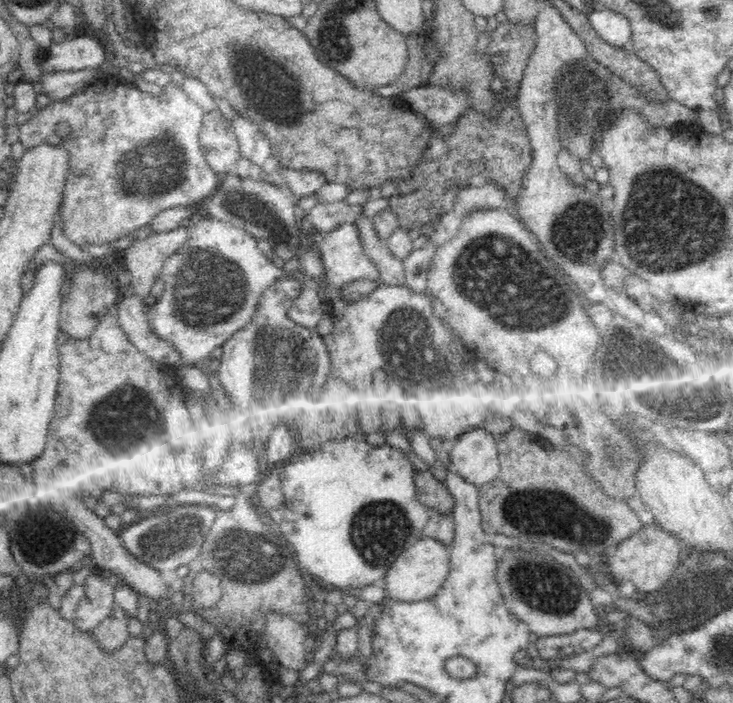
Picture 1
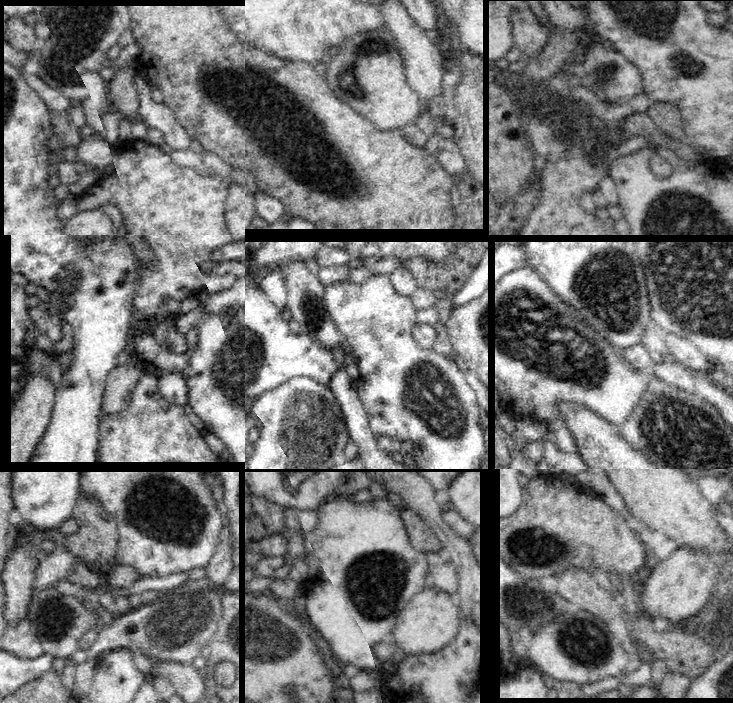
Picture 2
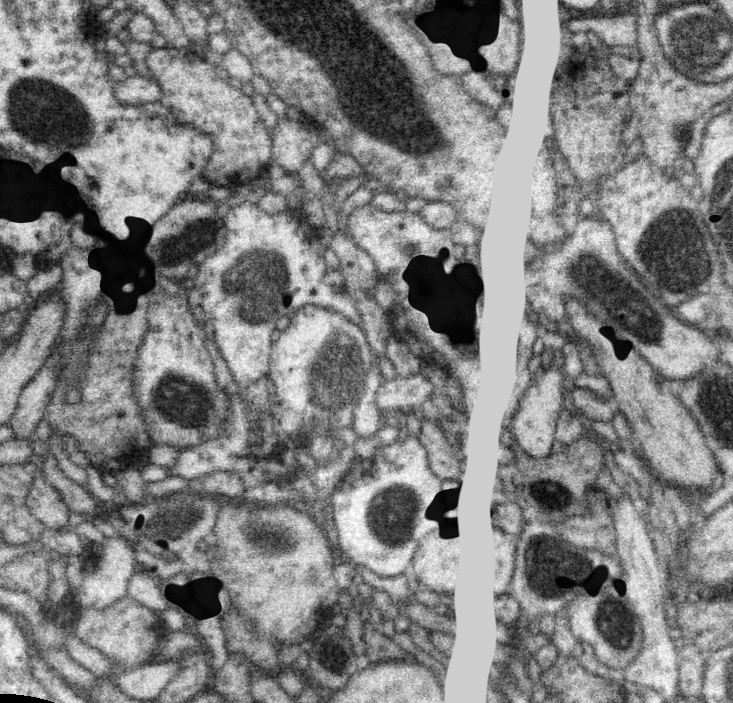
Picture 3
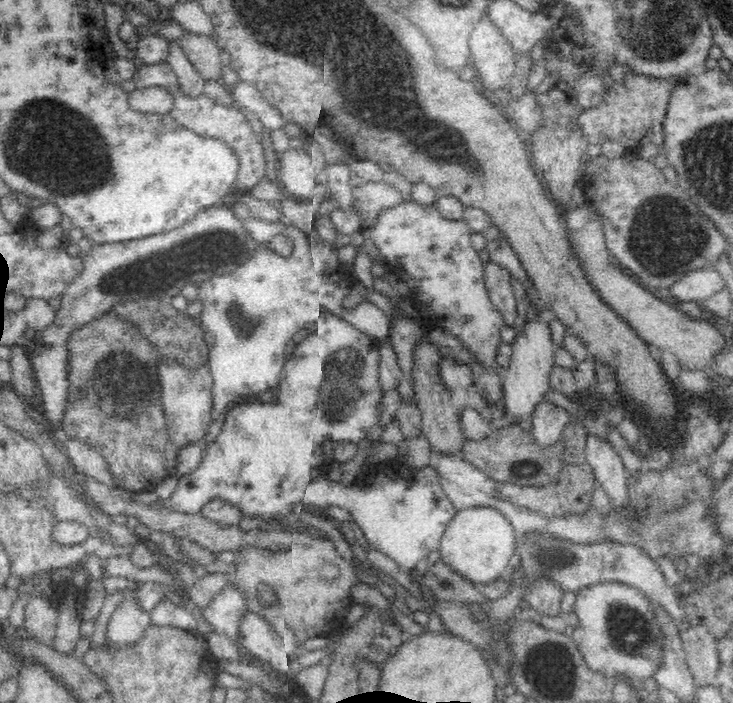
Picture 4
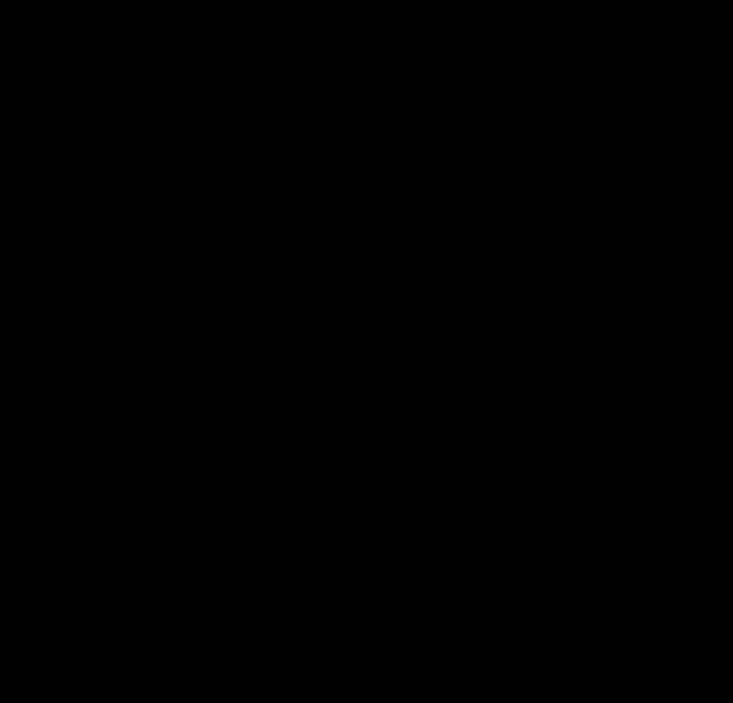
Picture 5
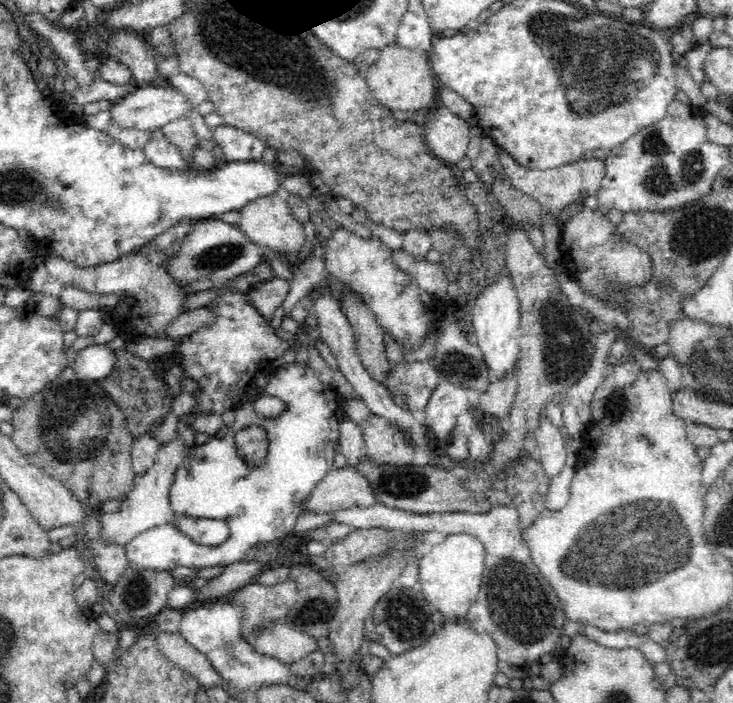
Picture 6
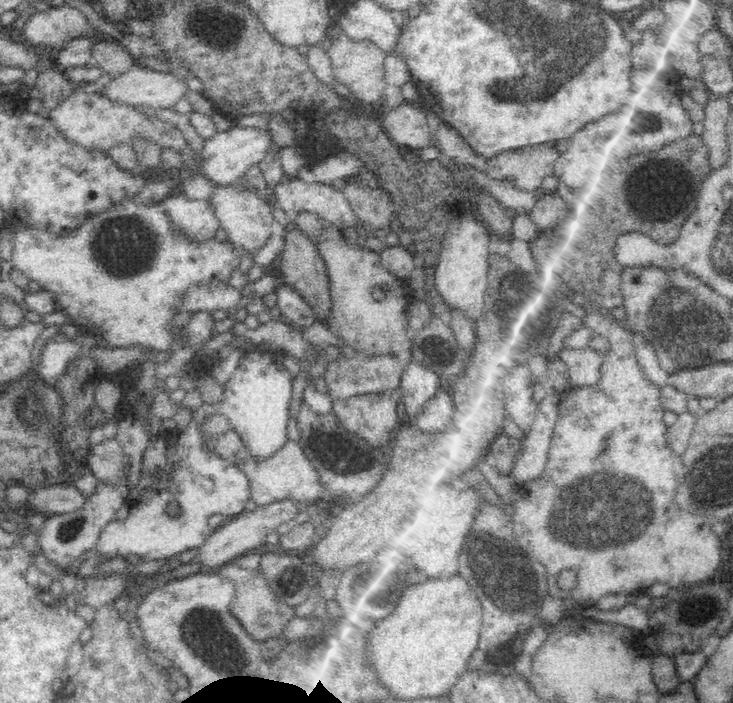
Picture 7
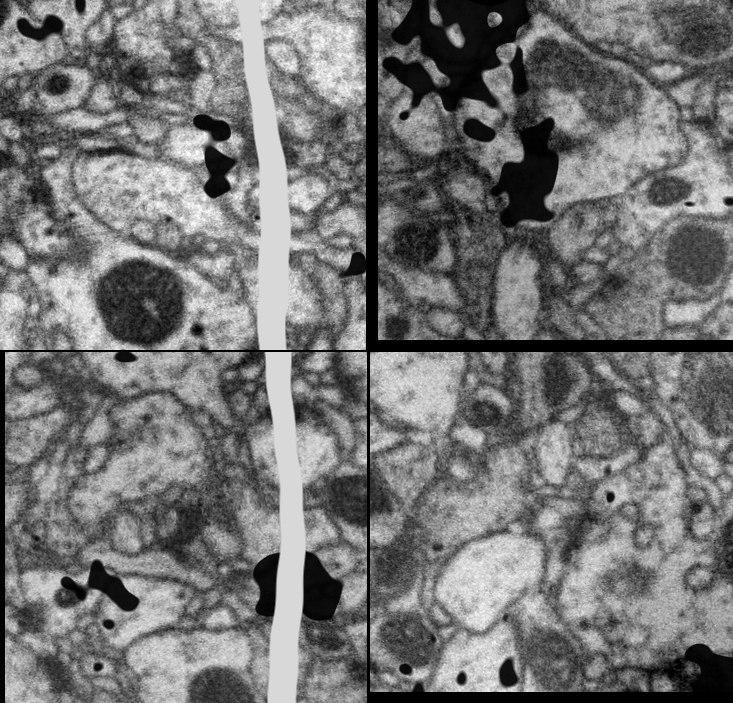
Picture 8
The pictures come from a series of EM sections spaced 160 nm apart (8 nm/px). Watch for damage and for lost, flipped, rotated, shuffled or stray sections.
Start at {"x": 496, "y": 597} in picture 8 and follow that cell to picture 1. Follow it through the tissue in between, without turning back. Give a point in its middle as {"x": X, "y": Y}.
{"x": 419, "y": 574}

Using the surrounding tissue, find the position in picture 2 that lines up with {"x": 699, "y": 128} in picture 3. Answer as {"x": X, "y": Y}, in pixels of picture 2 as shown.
{"x": 611, "y": 165}

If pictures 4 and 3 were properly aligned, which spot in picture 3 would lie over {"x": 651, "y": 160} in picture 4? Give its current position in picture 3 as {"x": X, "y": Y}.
{"x": 675, "y": 182}

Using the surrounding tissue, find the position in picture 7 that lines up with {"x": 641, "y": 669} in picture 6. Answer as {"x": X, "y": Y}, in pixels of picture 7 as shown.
{"x": 616, "y": 632}

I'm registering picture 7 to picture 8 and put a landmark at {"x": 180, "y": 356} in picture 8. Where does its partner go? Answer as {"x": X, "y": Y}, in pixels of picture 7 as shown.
{"x": 160, "y": 299}

